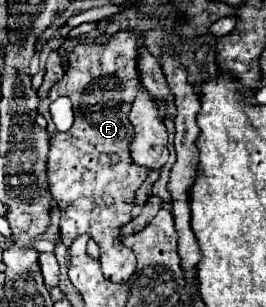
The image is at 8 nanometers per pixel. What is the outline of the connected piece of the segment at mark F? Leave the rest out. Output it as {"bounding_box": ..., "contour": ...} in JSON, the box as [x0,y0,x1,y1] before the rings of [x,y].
{"bounding_box":[39,32,149,282],"contour":[[[119,32],[107,46],[97,44],[79,44],[69,54],[69,72],[51,88],[49,102],[57,100],[59,96],[67,96],[73,102],[75,122],[67,132],[59,132],[51,124],[49,108],[43,104],[39,112],[47,118],[47,132],[51,134],[49,140],[49,160],[47,160],[47,176],[49,176],[49,188],[53,198],[57,200],[57,206],[61,208],[61,240],[65,246],[69,246],[77,236],[91,234],[93,240],[99,244],[103,274],[109,276],[113,282],[127,282],[131,274],[135,272],[137,261],[133,252],[123,244],[115,244],[115,238],[119,234],[119,228],[131,220],[131,210],[135,206],[135,192],[141,188],[145,178],[149,176],[147,168],[141,168],[139,164],[133,164],[131,156],[125,156],[125,150],[129,150],[129,110],[125,104],[131,104],[135,100],[137,90],[141,88],[139,76],[137,76],[137,54],[139,54],[139,42],[133,32]]]}

